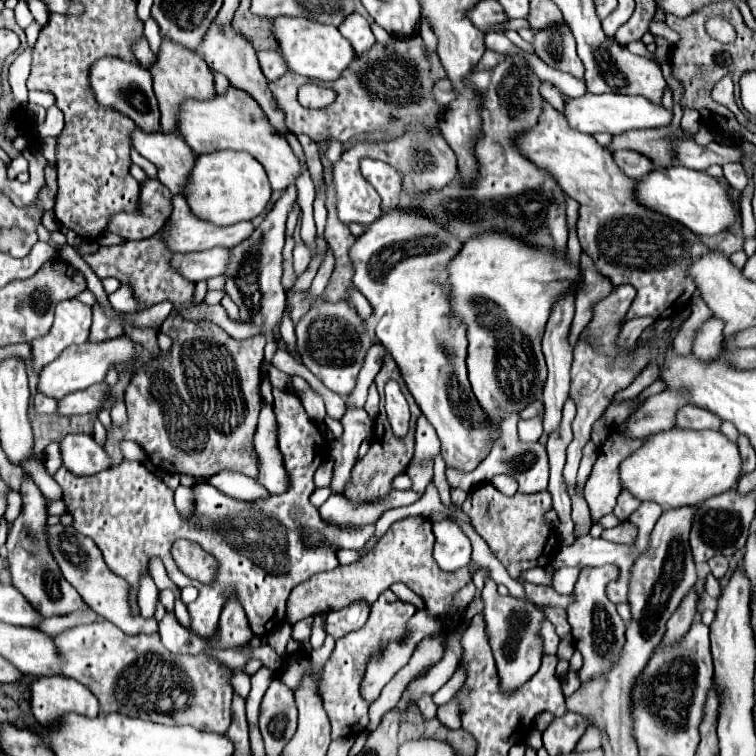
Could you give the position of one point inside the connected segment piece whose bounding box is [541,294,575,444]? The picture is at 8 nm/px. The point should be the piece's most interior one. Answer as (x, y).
(558, 352)

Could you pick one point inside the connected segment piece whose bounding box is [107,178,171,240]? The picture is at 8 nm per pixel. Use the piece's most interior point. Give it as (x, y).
(155, 201)

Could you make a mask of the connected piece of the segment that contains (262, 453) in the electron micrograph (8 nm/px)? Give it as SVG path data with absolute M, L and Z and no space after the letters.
M263 404L255 432L255 450L259 456L259 476L255 478L271 494L281 494L289 486L283 458L277 448L277 420L273 408Z

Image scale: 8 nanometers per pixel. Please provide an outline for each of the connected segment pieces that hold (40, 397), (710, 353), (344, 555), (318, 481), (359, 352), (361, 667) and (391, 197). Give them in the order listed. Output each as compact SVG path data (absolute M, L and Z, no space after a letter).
M35 394L35 412L39 414L55 414L57 410L57 400L47 398L45 394Z
M711 316L707 322L703 322L697 328L697 334L693 338L693 346L691 346L691 354L695 354L695 358L713 358L717 356L723 346L723 322L717 322L715 316Z
M359 548L359 550L337 550L337 560L339 560L339 564L353 564L361 558L361 554L363 554L363 548Z
M333 458L325 460L317 472L315 472L315 486L317 488L323 488L323 486L329 486L331 484L331 478L333 478Z
M319 302L297 326L297 352L303 364L333 392L339 396L349 396L355 388L357 374L363 366L365 352L373 344L373 336L367 330L367 324L357 316L353 306L347 302Z
M385 590L369 608L369 620L365 628L353 630L336 641L331 658L325 663L319 682L319 692L325 704L325 712L331 720L333 732L331 738L353 738L357 732L363 732L369 724L369 702L361 696L361 680L367 664L375 658L389 642L403 640L407 636L407 622L411 620L417 608L409 602L399 600L391 590Z
M361 160L361 172L381 197L381 208L393 210L399 205L399 172L379 160Z

